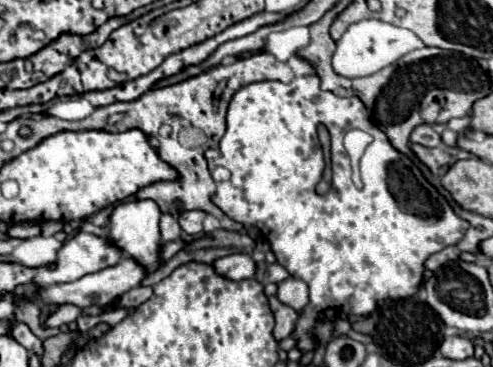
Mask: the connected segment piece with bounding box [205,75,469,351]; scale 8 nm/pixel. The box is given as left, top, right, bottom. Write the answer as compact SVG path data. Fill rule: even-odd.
M305 75L305 77L295 77L291 79L289 83L281 83L281 81L259 81L259 83L249 83L249 85L243 85L231 99L229 103L229 111L227 111L227 131L225 135L221 137L219 141L219 149L221 149L221 155L213 149L205 151L205 159L209 163L209 169L215 169L215 167L225 167L229 169L231 177L229 181L221 181L217 183L217 191L215 191L215 205L227 215L231 217L233 221L239 221L243 223L245 227L257 227L263 237L269 241L273 253L277 255L277 263L285 265L289 269L289 273L297 279L303 279L307 285L309 285L309 305L299 313L299 321L297 321L297 329L295 329L295 337L299 339L299 349L301 351L309 351L313 349L315 341L313 337L309 335L309 331L313 329L313 325L319 321L319 317L323 319L331 319L331 317L349 317L349 315L369 315L373 309L375 309L375 303L381 301L381 299L405 299L405 297L413 297L417 293L423 291L425 287L425 281L423 281L423 273L425 273L425 261L433 255L433 253L439 253L443 251L445 247L449 245L457 245L465 231L469 229L469 223L465 219L461 219L453 207L449 205L447 199L443 199L443 195L423 177L423 173L419 171L419 167L407 157L403 155L401 151L397 151L391 141L387 139L387 135L377 129L371 121L369 121L369 113L367 113L367 107L361 103L359 97L339 97L335 93L321 93L319 91L319 77L317 75ZM319 95L319 101L313 101L313 97ZM317 125L325 125L331 133L331 143L333 143L333 185L329 189L327 195L317 195L315 187L322 178L322 174L325 168L324 155L319 143ZM351 129L363 129L363 131L369 131L373 135L373 143L367 147L367 153L363 155L363 161L361 161L361 177L363 177L363 189L357 189L351 181L351 169L349 169L349 157L345 153L345 147L343 147L343 137L347 131Z

